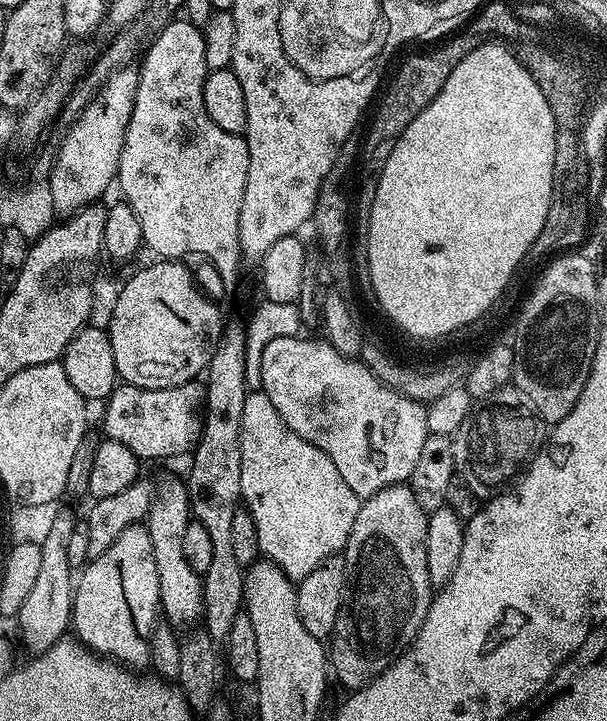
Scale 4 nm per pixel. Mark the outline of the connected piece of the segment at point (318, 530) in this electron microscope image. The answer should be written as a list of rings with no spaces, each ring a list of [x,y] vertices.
[[[263,390],[249,391],[246,402],[242,406],[242,426],[240,427],[240,449],[242,450],[242,482],[240,483],[240,499],[243,507],[252,515],[256,531],[256,546],[259,555],[272,561],[288,575],[288,579],[299,582],[308,576],[324,561],[333,559],[343,553],[346,542],[350,538],[350,530],[354,526],[354,518],[358,514],[362,500],[342,482],[342,474],[338,474],[338,466],[330,462],[330,458],[318,446],[298,438],[286,422],[274,410],[274,402]]]

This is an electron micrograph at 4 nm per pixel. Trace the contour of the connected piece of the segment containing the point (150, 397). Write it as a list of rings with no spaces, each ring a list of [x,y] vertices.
[[[189,382],[182,386],[170,386],[162,390],[139,388],[133,384],[117,383],[116,389],[108,397],[104,408],[103,435],[114,442],[122,442],[141,461],[160,460],[163,456],[176,456],[179,452],[187,453],[200,438],[202,423],[202,405],[204,389],[199,383]]]

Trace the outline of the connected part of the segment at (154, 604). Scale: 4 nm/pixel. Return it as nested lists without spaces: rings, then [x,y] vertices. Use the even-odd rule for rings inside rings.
[[[139,523],[122,530],[122,534],[114,538],[110,547],[81,572],[84,573],[81,576],[79,573],[72,597],[70,628],[75,639],[79,640],[84,647],[92,649],[97,656],[107,656],[110,660],[140,670],[143,664],[145,666],[149,663],[151,636],[158,627],[158,613],[160,612],[158,566],[154,566],[154,546],[150,546],[150,534],[147,527]]]

